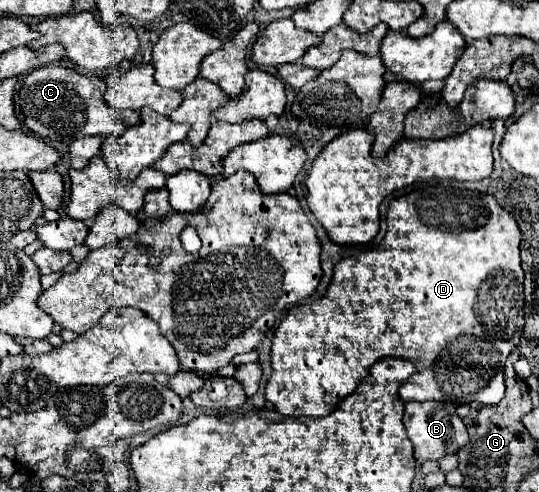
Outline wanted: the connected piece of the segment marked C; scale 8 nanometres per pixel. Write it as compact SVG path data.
M41 66L29 72L25 78L19 98L21 98L21 112L23 122L29 132L41 138L45 144L53 146L59 154L69 154L67 144L73 138L85 136L119 136L129 126L139 122L139 112L135 110L113 110L103 94L105 82L97 76L83 76L65 66Z

